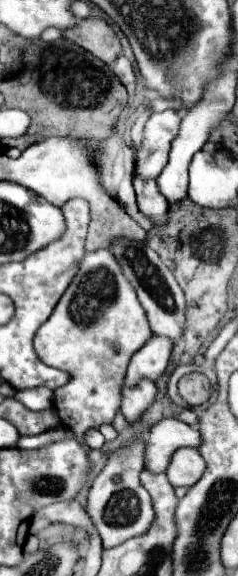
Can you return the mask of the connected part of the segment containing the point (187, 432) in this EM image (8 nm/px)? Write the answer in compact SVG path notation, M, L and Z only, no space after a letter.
M177 418L159 420L147 436L145 468L153 474L165 472L173 450L177 450L181 446L197 448L199 446L199 432L193 426L189 426Z

